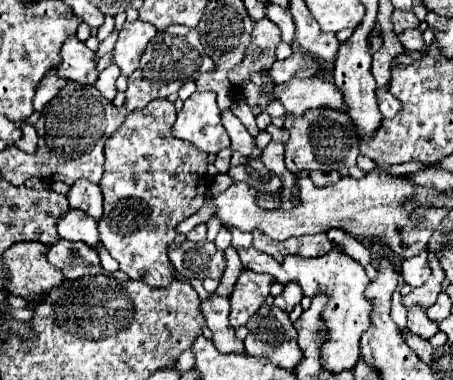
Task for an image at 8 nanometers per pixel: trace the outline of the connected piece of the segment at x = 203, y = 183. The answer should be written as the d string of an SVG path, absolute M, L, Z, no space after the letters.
M157 99L151 101L145 109L131 111L105 145L105 173L99 183L105 207L105 213L99 221L99 241L107 247L109 255L119 263L119 269L125 275L151 287L165 287L169 281L173 281L167 247L177 237L175 227L207 201L211 183L207 175L207 155L197 153L193 145L185 145L185 141L171 137L175 115L177 109L167 99Z

